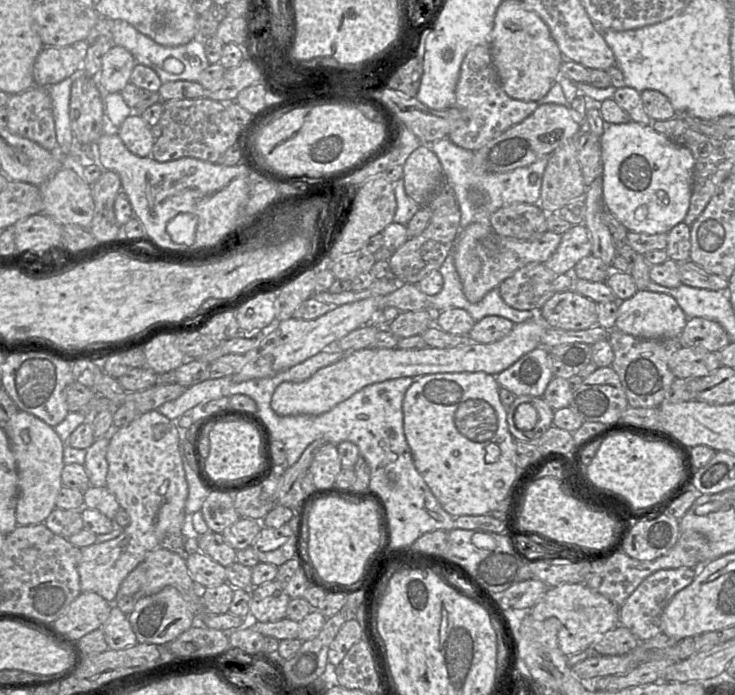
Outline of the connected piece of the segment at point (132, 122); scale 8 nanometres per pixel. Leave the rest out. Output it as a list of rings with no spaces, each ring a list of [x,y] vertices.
[[[133,112],[122,122],[117,134],[130,152],[148,157],[155,143],[151,127],[141,115]]]

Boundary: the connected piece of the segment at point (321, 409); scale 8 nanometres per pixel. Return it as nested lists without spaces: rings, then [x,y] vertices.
[[[537,312],[537,316],[515,324],[509,334],[493,343],[468,343],[451,348],[426,347],[419,350],[369,347],[346,352],[338,362],[321,368],[306,381],[281,383],[273,393],[271,407],[280,416],[320,415],[347,400],[362,388],[386,380],[460,372],[486,372],[497,376],[522,356],[539,347],[546,327]]]

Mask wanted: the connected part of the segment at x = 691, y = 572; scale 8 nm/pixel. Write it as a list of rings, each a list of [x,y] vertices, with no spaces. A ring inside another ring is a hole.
[[[680,567],[661,569],[649,575],[619,607],[619,624],[629,629],[639,642],[659,634],[660,618],[666,605],[677,592],[693,582],[698,570],[699,568]]]

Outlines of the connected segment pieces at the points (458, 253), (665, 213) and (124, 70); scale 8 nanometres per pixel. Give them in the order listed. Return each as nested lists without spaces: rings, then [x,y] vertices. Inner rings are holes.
[[[474,222],[460,229],[454,243],[454,263],[466,298],[471,303],[477,303],[518,269],[531,263],[545,263],[560,241],[561,235],[551,231],[533,241],[504,237],[496,234],[488,222]]]
[[[630,121],[628,123],[612,124],[604,131],[601,136],[601,151],[604,206],[629,232],[644,233],[648,235],[669,233],[674,226],[684,221],[690,207],[695,167],[695,159],[692,152],[687,147],[679,145],[665,135],[658,133],[651,125],[643,125]]]
[[[112,45],[102,58],[99,82],[109,92],[120,93],[130,82],[136,65],[134,56],[126,48]]]

